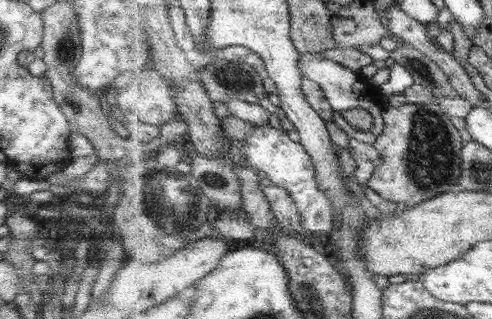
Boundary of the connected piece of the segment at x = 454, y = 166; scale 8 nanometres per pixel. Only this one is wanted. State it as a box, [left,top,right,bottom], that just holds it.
[366,103,464,208]

